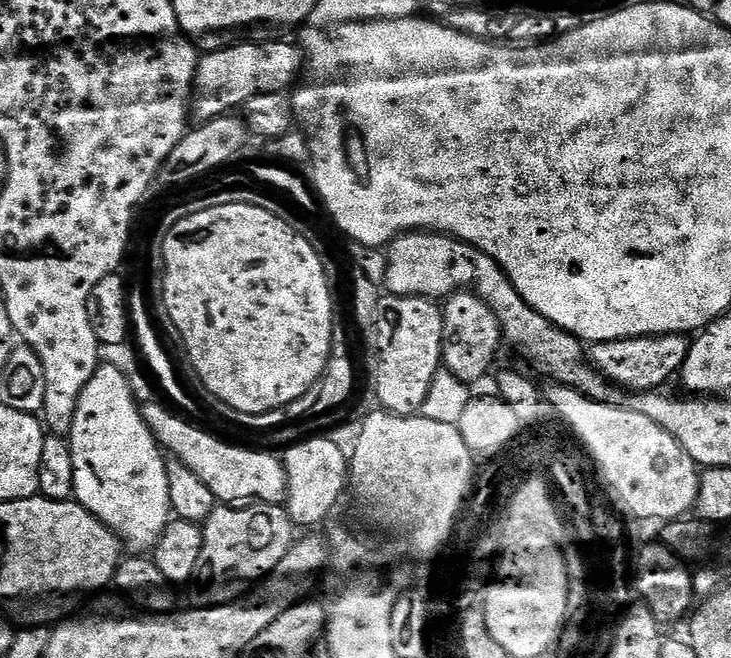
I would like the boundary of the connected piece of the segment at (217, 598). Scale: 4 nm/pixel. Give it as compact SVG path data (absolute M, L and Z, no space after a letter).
M252 502L247 506L216 506L202 527L202 554L198 554L196 575L190 585L191 603L201 608L216 608L220 604L231 604L243 597L253 585L275 572L278 562L286 558L294 543L292 519L288 516L287 507L278 504Z

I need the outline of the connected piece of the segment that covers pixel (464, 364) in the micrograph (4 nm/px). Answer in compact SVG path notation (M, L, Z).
M475 291L456 292L443 301L444 313L444 354L443 367L466 385L472 380L480 380L492 368L496 348L492 344L501 343L502 336L497 331L496 314Z

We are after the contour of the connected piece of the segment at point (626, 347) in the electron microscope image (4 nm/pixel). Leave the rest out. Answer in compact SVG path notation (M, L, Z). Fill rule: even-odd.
M685 334L634 336L630 339L608 340L592 344L588 358L597 371L621 389L630 392L657 391L679 373L689 353L691 339Z

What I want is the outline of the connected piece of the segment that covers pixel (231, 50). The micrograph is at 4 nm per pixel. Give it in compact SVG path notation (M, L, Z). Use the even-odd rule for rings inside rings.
M268 40L265 44L232 44L229 48L220 48L201 59L196 69L195 87L216 88L214 112L217 116L229 115L256 95L283 93L297 83L302 72L301 49L295 43L292 44Z

